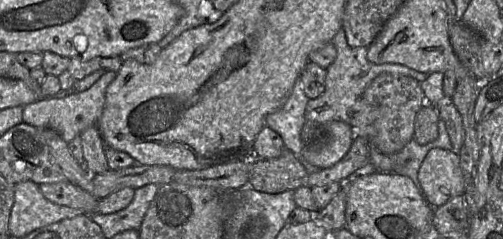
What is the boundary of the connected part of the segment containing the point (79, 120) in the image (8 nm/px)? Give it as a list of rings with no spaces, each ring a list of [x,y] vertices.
[[[106,71],[89,89],[80,93],[60,91],[54,97],[45,97],[23,107],[23,122],[37,128],[51,128],[57,131],[66,142],[71,142],[86,128],[98,124],[105,105],[108,86],[116,78],[116,73]]]

